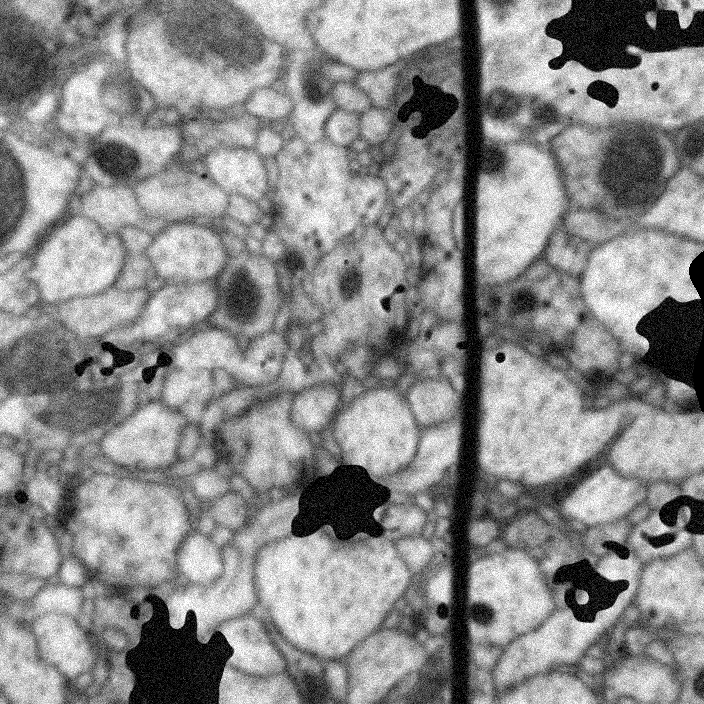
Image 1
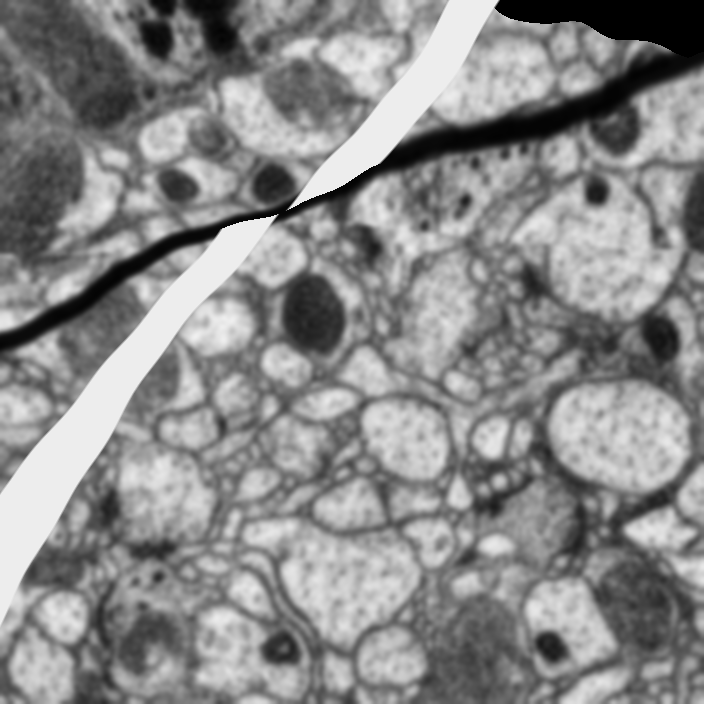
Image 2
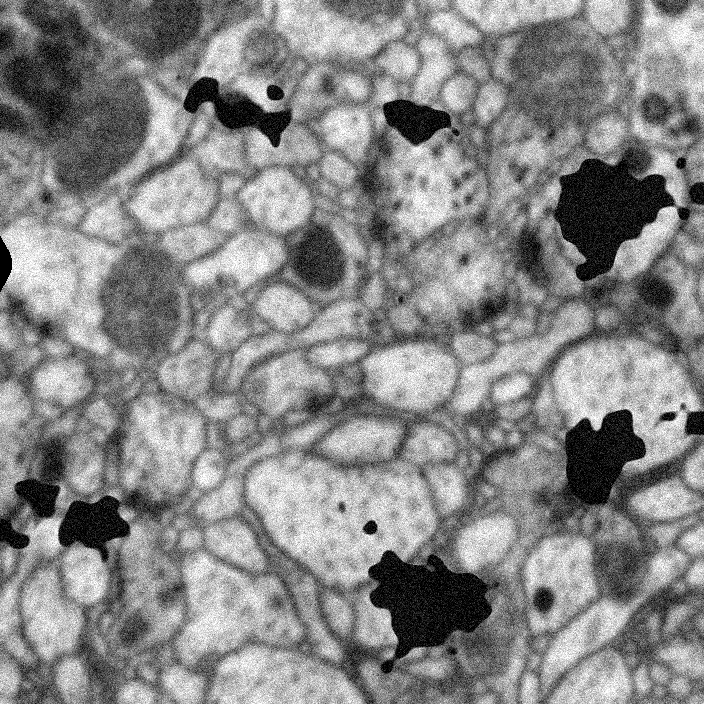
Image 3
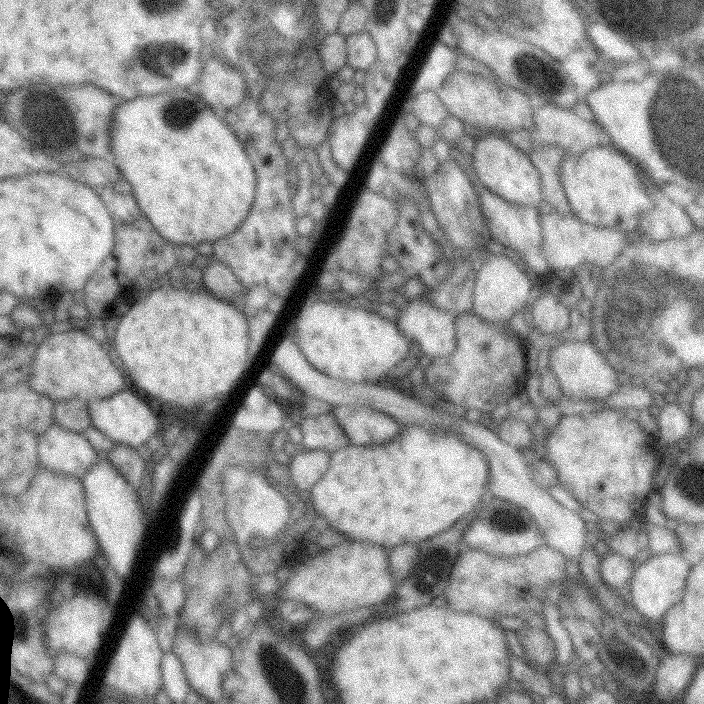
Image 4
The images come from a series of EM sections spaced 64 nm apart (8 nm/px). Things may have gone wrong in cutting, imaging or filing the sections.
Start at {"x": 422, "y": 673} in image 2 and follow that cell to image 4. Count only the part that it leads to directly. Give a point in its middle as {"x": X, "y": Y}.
{"x": 342, "y": 577}

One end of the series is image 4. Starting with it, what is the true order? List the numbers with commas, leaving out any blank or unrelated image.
4, 1, 3, 2

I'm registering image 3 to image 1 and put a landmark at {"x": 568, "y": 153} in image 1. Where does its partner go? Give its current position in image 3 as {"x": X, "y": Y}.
{"x": 701, "y": 160}

